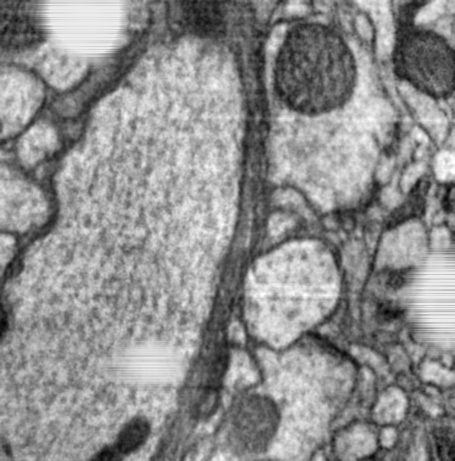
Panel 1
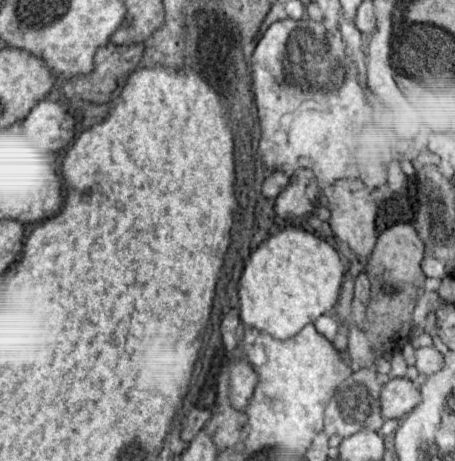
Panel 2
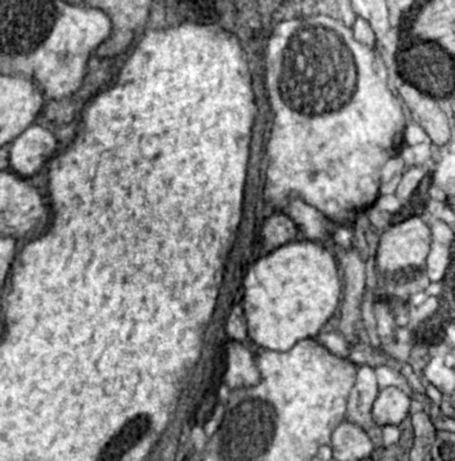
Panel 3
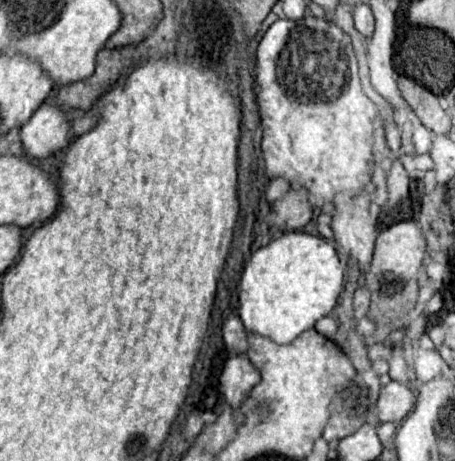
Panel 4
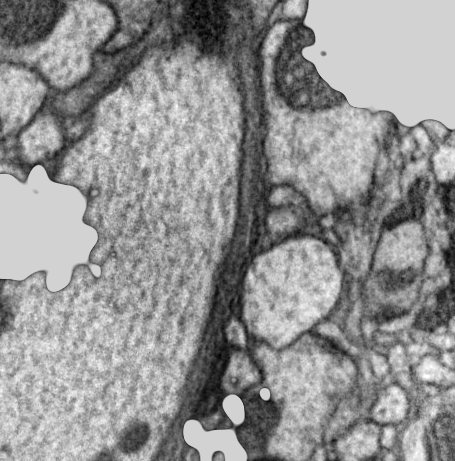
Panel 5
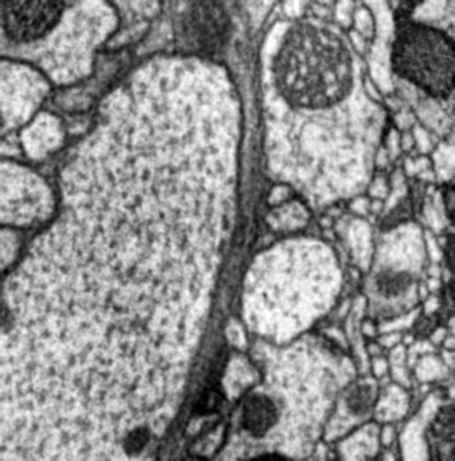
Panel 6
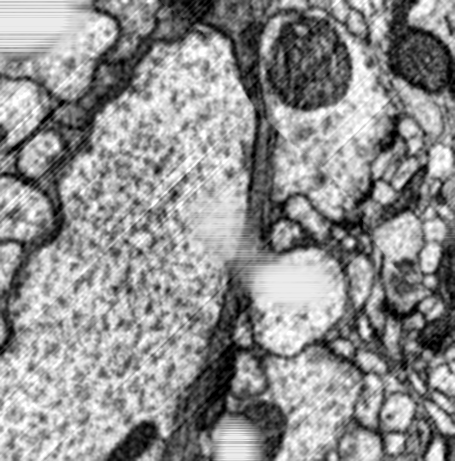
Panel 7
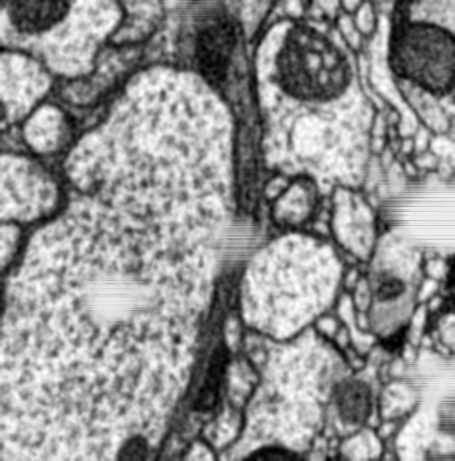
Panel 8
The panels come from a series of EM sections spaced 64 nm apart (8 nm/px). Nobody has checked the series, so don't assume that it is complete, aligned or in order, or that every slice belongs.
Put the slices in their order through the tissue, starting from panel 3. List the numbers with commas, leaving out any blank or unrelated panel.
3, 7, 1, 5, 6, 4, 8, 2

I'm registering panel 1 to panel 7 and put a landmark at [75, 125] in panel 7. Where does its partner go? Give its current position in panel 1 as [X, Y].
[69, 119]

